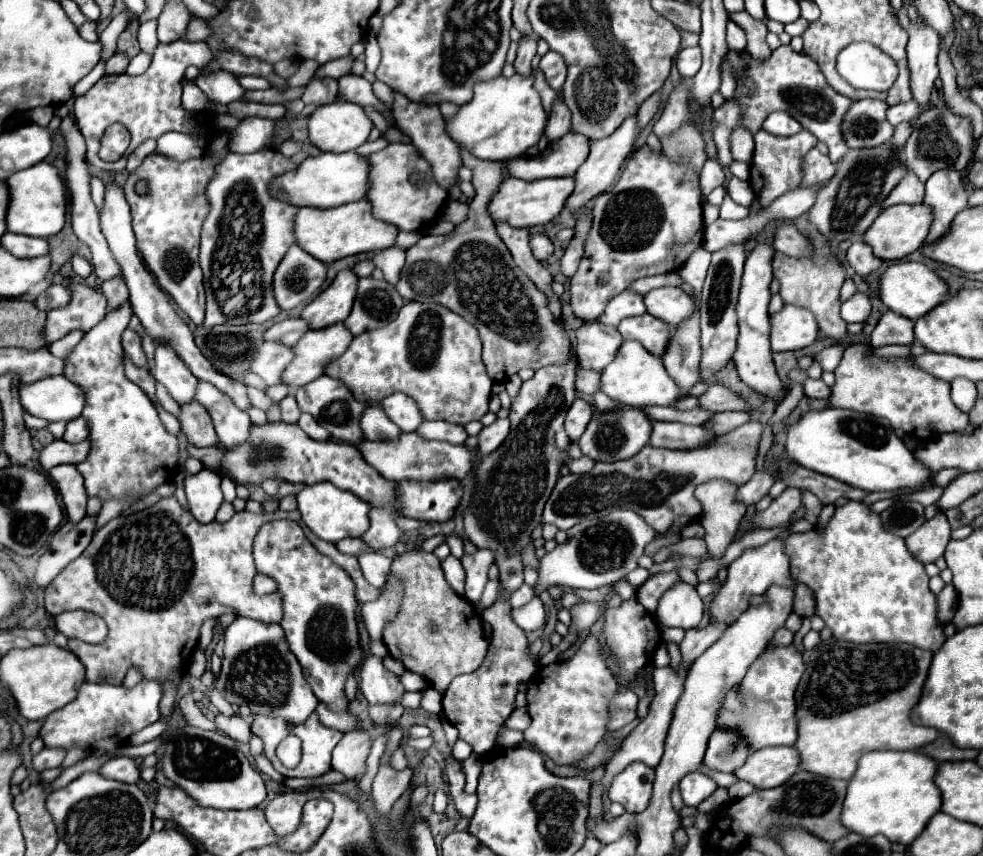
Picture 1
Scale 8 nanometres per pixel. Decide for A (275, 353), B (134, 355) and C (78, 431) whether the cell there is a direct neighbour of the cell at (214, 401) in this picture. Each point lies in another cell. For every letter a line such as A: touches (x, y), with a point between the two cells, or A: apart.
A: apart
B: apart
C: apart

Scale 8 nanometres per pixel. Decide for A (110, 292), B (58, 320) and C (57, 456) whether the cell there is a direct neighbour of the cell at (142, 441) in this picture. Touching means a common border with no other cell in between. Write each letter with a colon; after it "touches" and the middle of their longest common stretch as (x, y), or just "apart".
A: touches (117, 307)
B: touches (97, 323)
C: touches (88, 452)

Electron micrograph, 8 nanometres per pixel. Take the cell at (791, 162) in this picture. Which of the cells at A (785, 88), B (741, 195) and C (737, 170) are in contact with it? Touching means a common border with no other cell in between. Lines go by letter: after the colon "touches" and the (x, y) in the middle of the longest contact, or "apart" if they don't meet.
A: touches (811, 133)
B: touches (753, 190)
C: touches (750, 172)

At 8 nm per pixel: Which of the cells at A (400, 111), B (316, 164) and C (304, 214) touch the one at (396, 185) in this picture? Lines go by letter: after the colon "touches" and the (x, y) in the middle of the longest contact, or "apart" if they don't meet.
A: touches (430, 165)
B: touches (368, 176)
C: touches (381, 219)

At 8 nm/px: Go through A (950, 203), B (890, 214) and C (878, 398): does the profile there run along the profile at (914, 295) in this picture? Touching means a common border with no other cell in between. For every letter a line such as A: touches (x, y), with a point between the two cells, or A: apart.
A: apart
B: touches (897, 260)
C: apart

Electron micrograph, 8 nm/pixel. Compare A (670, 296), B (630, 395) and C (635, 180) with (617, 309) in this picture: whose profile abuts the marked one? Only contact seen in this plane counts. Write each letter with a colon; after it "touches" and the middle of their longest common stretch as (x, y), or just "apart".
A: touches (644, 303)
B: apart
C: touches (608, 302)

